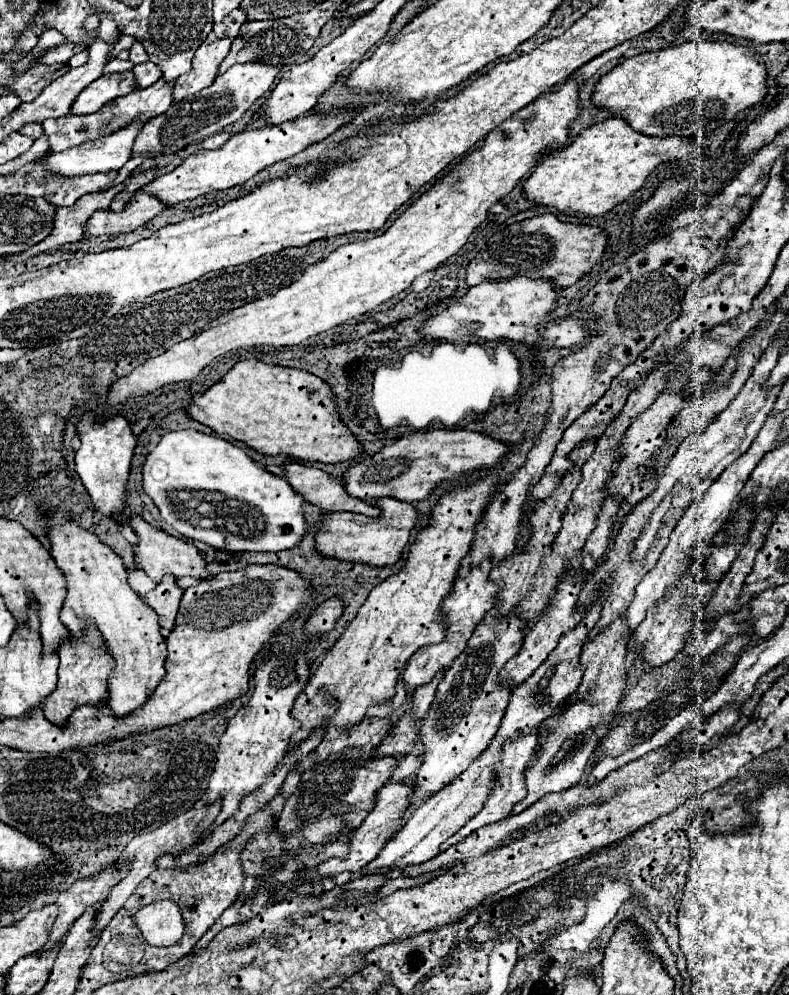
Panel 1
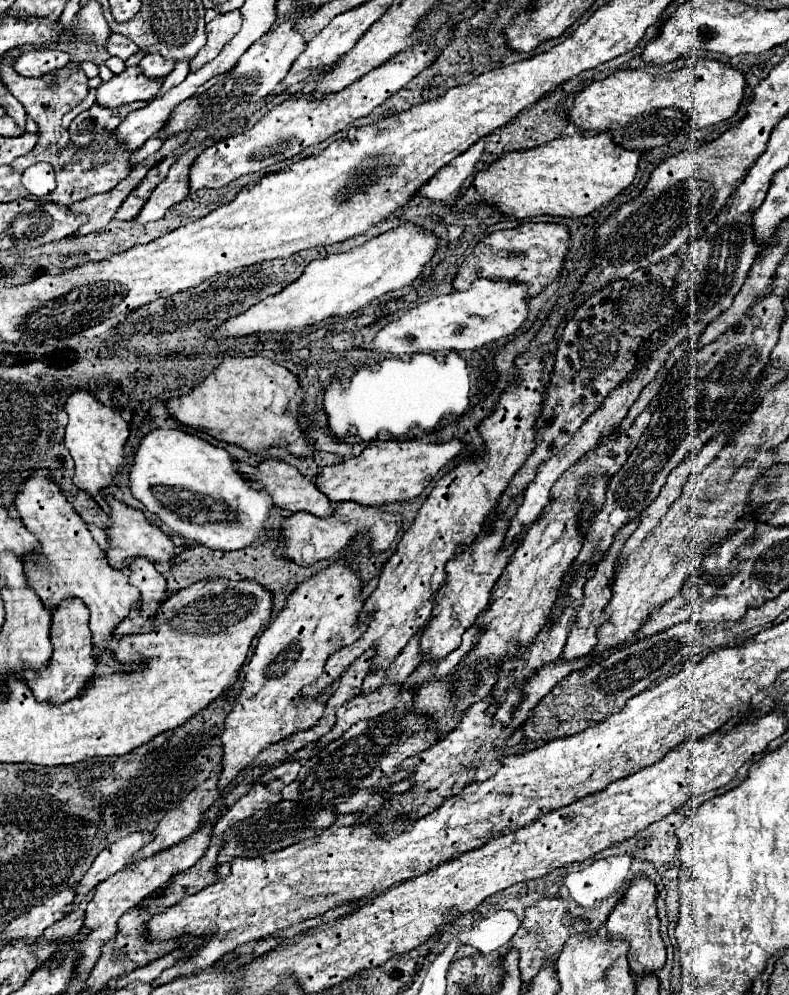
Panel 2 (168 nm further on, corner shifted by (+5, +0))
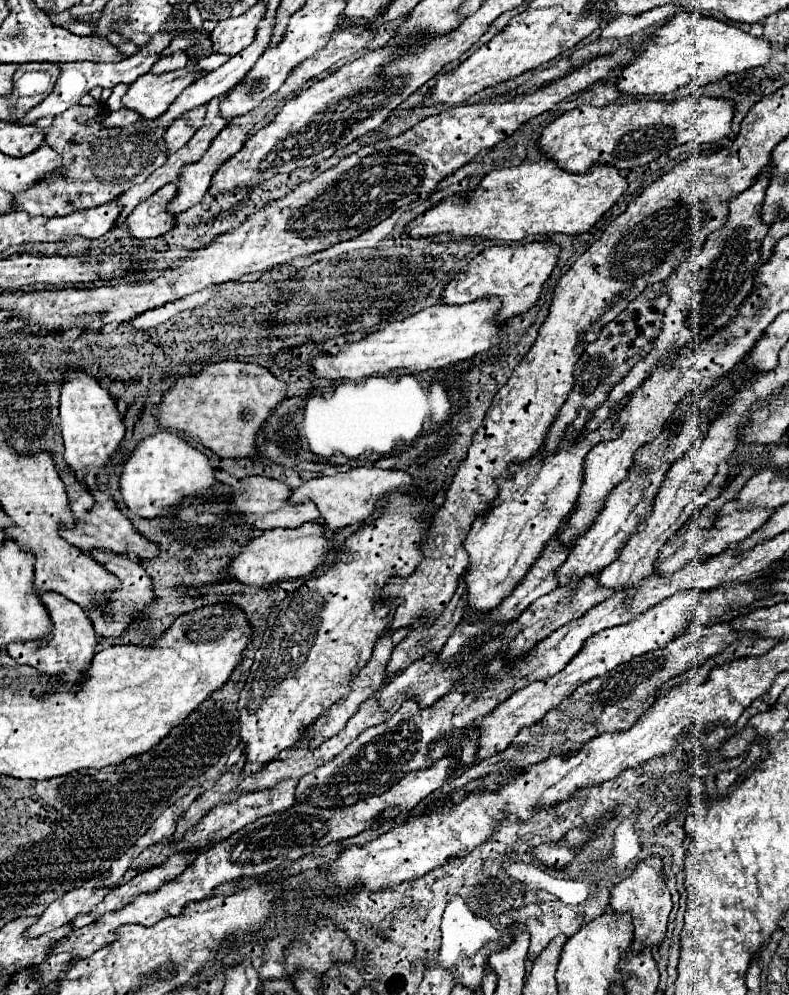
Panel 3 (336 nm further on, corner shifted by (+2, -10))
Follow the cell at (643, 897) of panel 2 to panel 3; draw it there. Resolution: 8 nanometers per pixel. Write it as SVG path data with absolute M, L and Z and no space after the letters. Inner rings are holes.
M649 856L649 858L641 860L629 878L613 884L611 908L617 914L631 912L633 928L635 928L633 930L633 944L631 944L633 952L641 952L643 948L653 948L653 946L661 944L665 930L667 930L667 916L671 912L671 894L667 888L667 878L665 878L661 856Z

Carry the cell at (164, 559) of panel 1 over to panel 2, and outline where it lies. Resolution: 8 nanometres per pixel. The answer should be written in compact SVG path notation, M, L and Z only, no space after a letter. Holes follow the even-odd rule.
M106 496L106 502L110 504L110 510L112 510L110 512L110 532L108 532L108 550L106 550L106 558L108 558L110 566L114 566L116 570L126 570L128 562L134 558L146 558L150 562L166 562L170 566L174 564L176 546L158 526L150 524L140 510L126 506L124 502L116 500L114 496Z

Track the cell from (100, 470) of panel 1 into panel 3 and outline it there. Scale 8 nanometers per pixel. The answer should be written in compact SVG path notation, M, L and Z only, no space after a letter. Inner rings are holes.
M65 370L61 398L59 398L59 418L61 432L65 440L65 462L75 470L77 480L85 478L87 468L97 468L97 472L109 462L111 454L119 448L125 436L125 426L121 414L109 392L99 386L99 382L85 370Z

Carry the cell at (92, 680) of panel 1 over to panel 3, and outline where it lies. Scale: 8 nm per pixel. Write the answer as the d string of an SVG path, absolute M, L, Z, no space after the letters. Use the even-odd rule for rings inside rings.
M43 592L41 602L47 608L49 618L53 622L53 632L45 642L45 646L39 646L39 642L11 642L7 646L7 652L19 664L33 666L49 676L63 672L65 682L79 682L83 676L83 670L89 666L97 648L97 634L93 630L93 624L89 622L89 616L85 614L85 610L75 602L67 600L63 594Z

